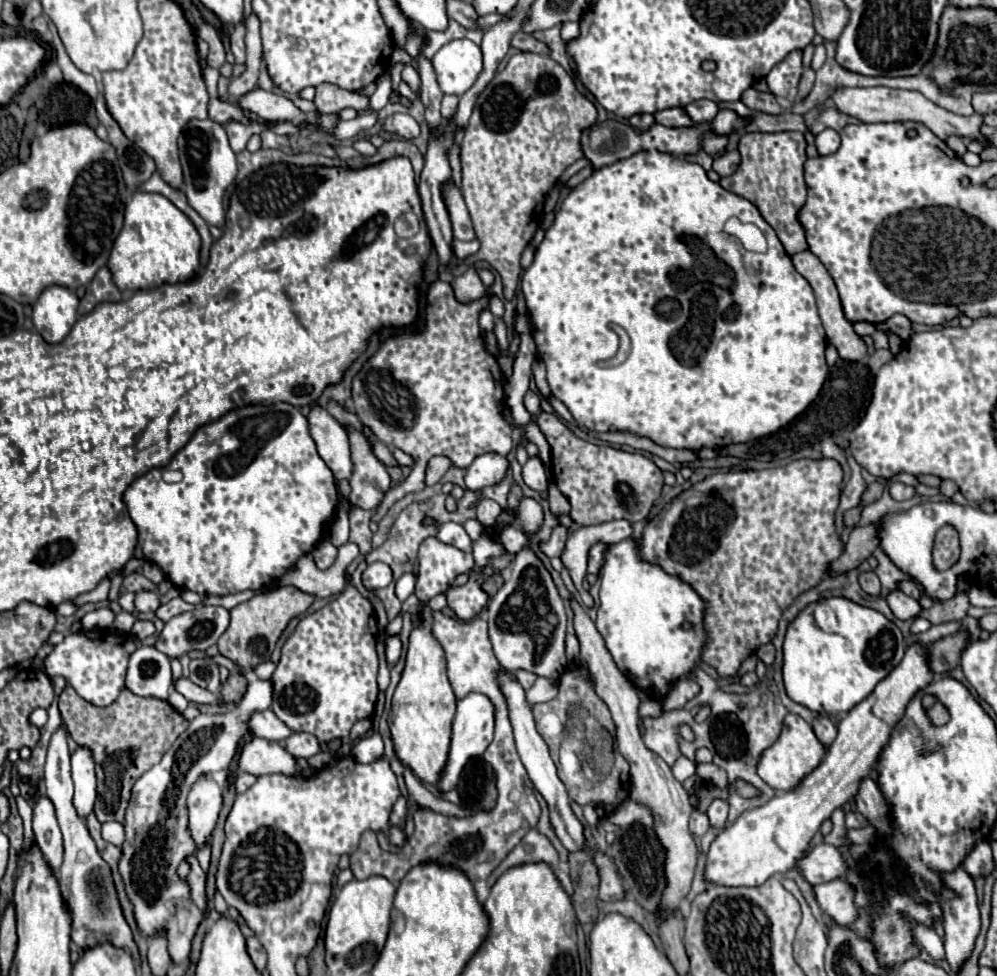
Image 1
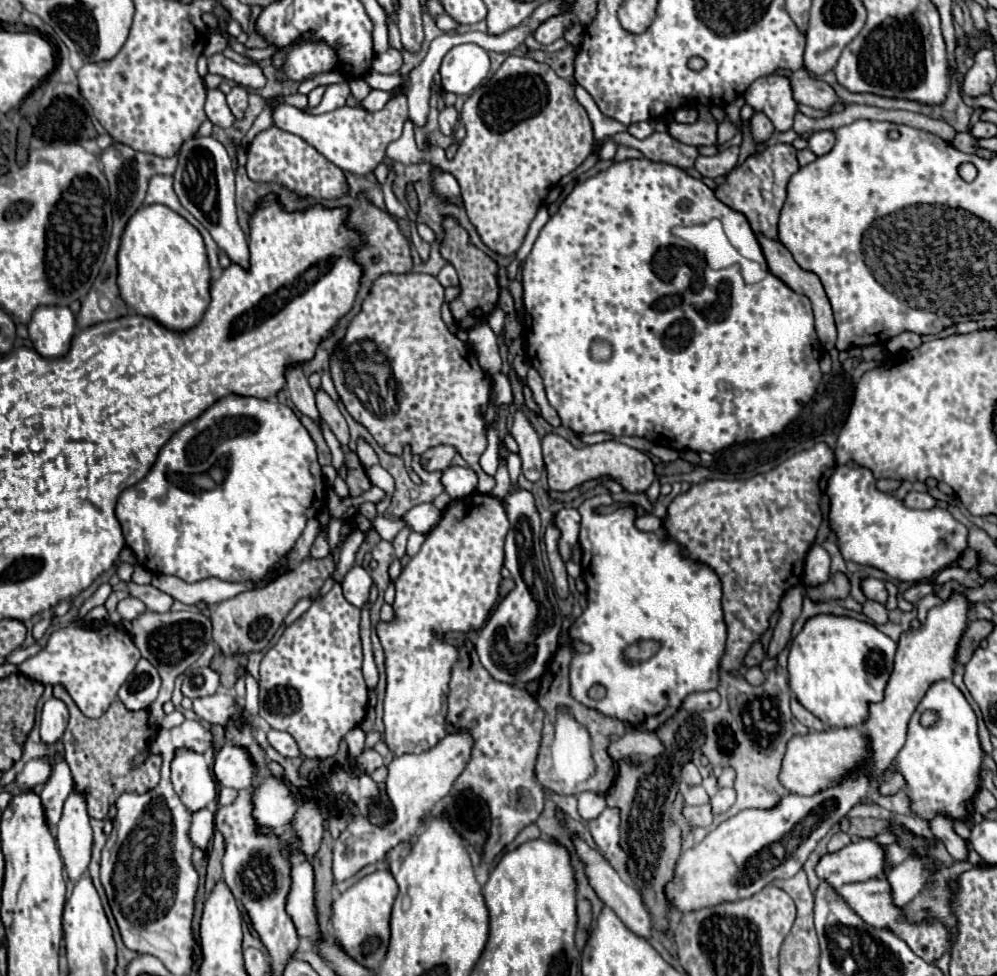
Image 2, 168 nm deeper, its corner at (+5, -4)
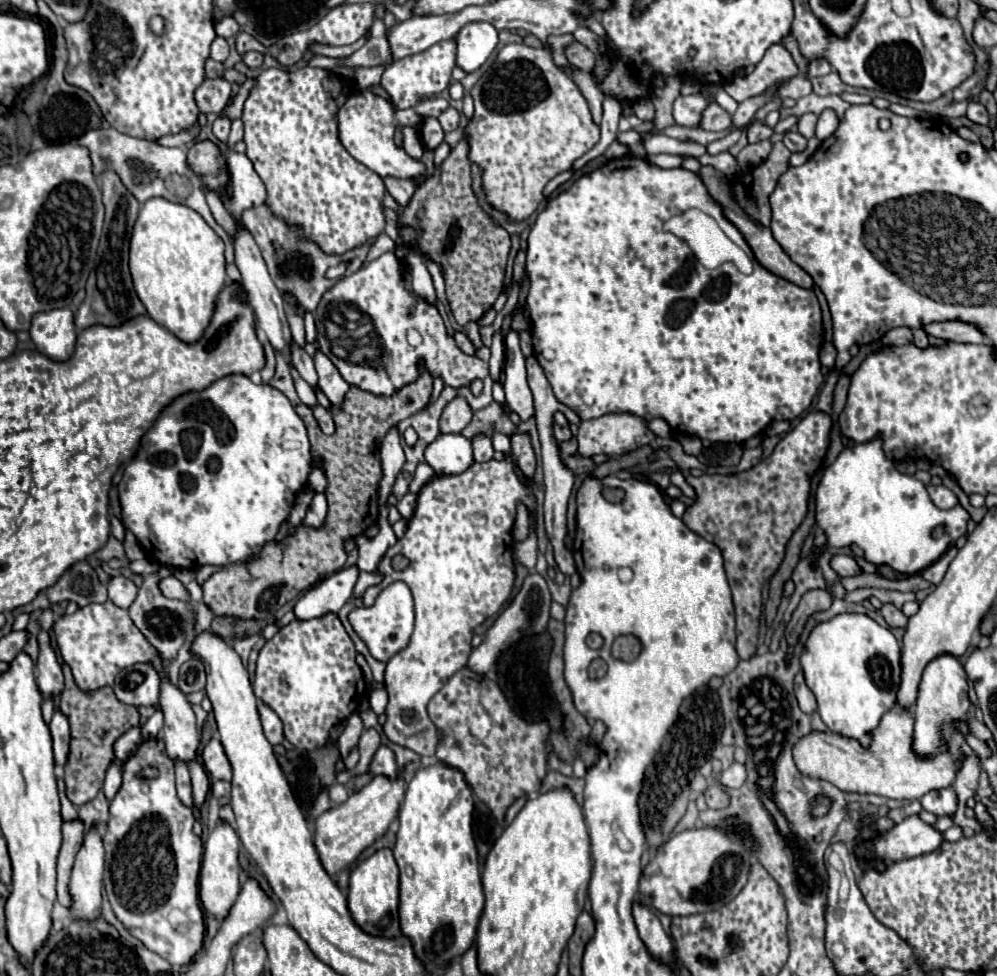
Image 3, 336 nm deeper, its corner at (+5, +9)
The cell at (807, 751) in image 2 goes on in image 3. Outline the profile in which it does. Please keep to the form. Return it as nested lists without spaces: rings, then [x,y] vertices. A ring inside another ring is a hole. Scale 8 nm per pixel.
[[[895,706],[873,730],[873,742],[867,750],[861,748],[857,740],[849,740],[831,732],[813,732],[795,744],[793,756],[803,774],[829,780],[839,790],[881,794],[897,800],[915,800],[931,790],[953,786],[963,764],[963,754],[961,750],[955,750],[955,754],[945,750],[931,758],[917,756],[917,752],[913,752],[913,724],[915,718],[911,710]]]

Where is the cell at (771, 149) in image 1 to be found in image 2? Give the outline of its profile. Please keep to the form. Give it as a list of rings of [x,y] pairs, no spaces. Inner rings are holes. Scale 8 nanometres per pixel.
[[[777,143],[771,147],[765,147],[763,151],[749,155],[739,167],[735,167],[717,185],[715,195],[731,209],[741,211],[747,217],[747,221],[755,233],[761,233],[773,241],[779,241],[779,237],[777,237],[779,213],[787,199],[787,183],[797,169],[799,169],[797,149],[787,143]]]

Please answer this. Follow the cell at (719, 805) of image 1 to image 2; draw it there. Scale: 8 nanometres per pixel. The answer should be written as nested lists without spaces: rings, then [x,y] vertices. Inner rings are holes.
[[[719,789],[719,791],[711,797],[713,815],[725,813],[733,803],[735,803],[735,791],[733,791],[733,789]]]

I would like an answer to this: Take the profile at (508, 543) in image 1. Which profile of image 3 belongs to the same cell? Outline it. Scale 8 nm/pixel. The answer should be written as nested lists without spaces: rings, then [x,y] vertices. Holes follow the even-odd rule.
[[[513,432],[511,436],[511,454],[505,454],[503,460],[487,460],[487,462],[473,462],[461,474],[445,474],[433,476],[417,494],[417,506],[407,522],[407,532],[403,538],[391,546],[385,556],[381,558],[377,572],[383,576],[381,584],[367,588],[363,596],[363,604],[371,606],[375,596],[395,580],[405,582],[415,598],[415,632],[411,642],[405,650],[395,654],[385,668],[385,686],[389,692],[387,704],[387,722],[383,726],[387,738],[399,746],[411,748],[419,756],[433,756],[435,748],[441,740],[439,730],[427,716],[427,704],[431,696],[435,696],[443,684],[467,664],[471,654],[471,638],[473,630],[483,624],[487,618],[495,616],[511,598],[513,584],[515,584],[515,562],[513,562],[513,524],[517,516],[517,504],[525,504],[528,512],[536,514],[537,502],[533,494],[533,474],[535,474],[535,454],[531,448],[529,434]],[[515,466],[521,470],[525,482],[515,474]],[[395,556],[405,556],[409,560],[409,568],[395,570],[391,560]]]

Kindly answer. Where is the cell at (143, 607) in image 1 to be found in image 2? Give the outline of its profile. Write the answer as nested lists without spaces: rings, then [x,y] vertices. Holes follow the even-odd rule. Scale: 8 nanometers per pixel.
[[[127,597],[123,599],[119,605],[117,605],[117,613],[121,615],[121,619],[127,619],[127,621],[133,621],[137,619],[141,613],[145,613],[147,607],[143,601],[135,599],[135,597]]]

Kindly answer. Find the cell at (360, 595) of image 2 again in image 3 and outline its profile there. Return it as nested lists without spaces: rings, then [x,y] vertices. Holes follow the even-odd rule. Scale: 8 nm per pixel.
[[[357,566],[343,568],[327,576],[325,580],[321,580],[321,584],[303,592],[293,606],[295,618],[311,620],[311,618],[319,618],[329,612],[339,612],[339,608],[351,598],[357,576],[359,576]]]

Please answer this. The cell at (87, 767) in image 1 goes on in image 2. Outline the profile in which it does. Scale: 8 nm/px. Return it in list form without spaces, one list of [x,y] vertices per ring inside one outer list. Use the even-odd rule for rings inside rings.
[[[73,787],[57,827],[57,845],[71,881],[77,881],[87,871],[91,861],[91,843],[93,835],[85,809],[85,795],[77,793]]]

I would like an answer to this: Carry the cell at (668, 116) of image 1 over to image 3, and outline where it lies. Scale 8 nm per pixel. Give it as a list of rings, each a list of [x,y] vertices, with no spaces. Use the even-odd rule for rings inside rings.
[[[711,102],[709,108],[703,112],[703,120],[701,120],[701,128],[703,130],[731,130],[733,128],[733,116],[729,112],[725,112],[719,104]]]

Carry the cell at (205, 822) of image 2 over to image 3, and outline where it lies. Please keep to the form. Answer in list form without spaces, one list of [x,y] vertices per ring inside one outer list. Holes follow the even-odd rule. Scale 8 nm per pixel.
[[[189,762],[189,772],[191,772],[191,784],[193,784],[193,798],[195,798],[195,816],[201,818],[199,808],[209,792],[209,778],[201,766],[201,762]]]

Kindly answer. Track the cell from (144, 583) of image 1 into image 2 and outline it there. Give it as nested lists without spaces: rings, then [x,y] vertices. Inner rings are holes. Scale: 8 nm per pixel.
[[[129,581],[127,587],[129,587],[129,595],[141,599],[141,601],[147,605],[149,611],[165,613],[165,611],[169,611],[169,607],[171,607],[171,603],[173,603],[173,597],[171,597],[171,595],[159,591],[159,589],[153,587],[153,585],[137,585],[137,583]]]

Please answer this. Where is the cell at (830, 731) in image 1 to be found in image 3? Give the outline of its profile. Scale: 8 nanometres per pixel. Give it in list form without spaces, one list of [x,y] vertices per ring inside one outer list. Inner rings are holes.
[[[797,674],[795,678],[795,696],[799,700],[799,708],[805,712],[805,714],[811,714],[817,710],[817,702],[815,702],[815,696],[813,692],[809,690],[809,686],[805,684],[805,676],[803,674]]]

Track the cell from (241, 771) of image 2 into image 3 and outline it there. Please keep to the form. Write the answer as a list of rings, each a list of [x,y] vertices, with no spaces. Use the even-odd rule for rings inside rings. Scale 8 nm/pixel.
[[[217,732],[207,742],[207,746],[203,748],[201,760],[203,760],[203,766],[211,778],[215,778],[215,780],[229,780],[231,778],[231,764],[225,756],[225,750],[221,748]]]

